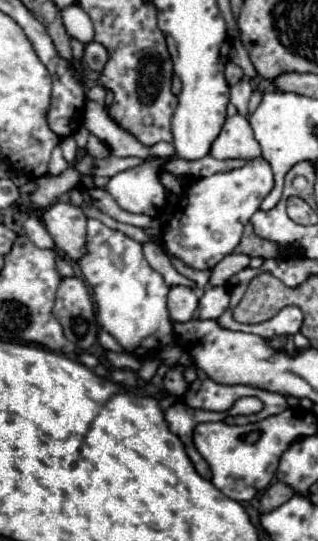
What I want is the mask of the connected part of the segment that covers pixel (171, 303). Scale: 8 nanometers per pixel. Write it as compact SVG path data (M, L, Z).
M171 287L169 297L167 297L169 317L173 321L185 323L185 321L193 319L197 303L199 303L199 297L193 289L189 289L189 287Z

